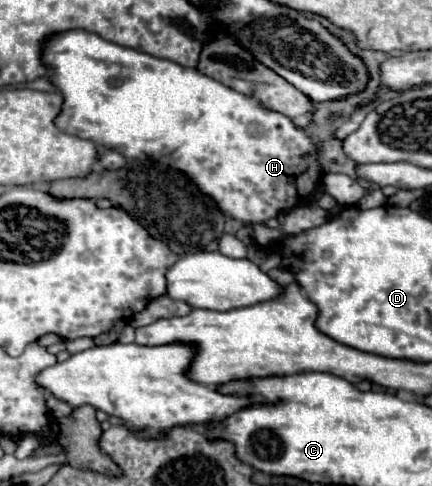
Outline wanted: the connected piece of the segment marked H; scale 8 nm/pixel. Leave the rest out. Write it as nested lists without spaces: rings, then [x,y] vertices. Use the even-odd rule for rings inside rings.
[[[83,29],[51,35],[43,43],[41,61],[51,71],[51,83],[63,97],[63,107],[55,117],[57,129],[79,139],[89,139],[123,157],[139,157],[145,153],[189,173],[201,193],[209,193],[225,213],[241,223],[259,223],[277,217],[279,211],[287,211],[305,201],[319,181],[321,165],[315,155],[315,145],[301,127],[281,113],[261,109],[253,97],[241,97],[241,93],[225,89],[225,85],[197,73],[197,69],[105,41]]]

